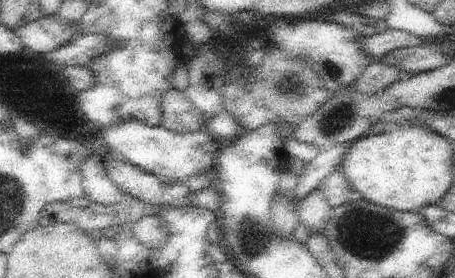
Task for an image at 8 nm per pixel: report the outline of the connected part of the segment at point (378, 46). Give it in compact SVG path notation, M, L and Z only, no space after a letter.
M389 28L380 34L363 37L361 49L369 55L372 62L382 60L386 53L395 48L427 44L427 41L417 39L415 35L409 35L407 31Z

